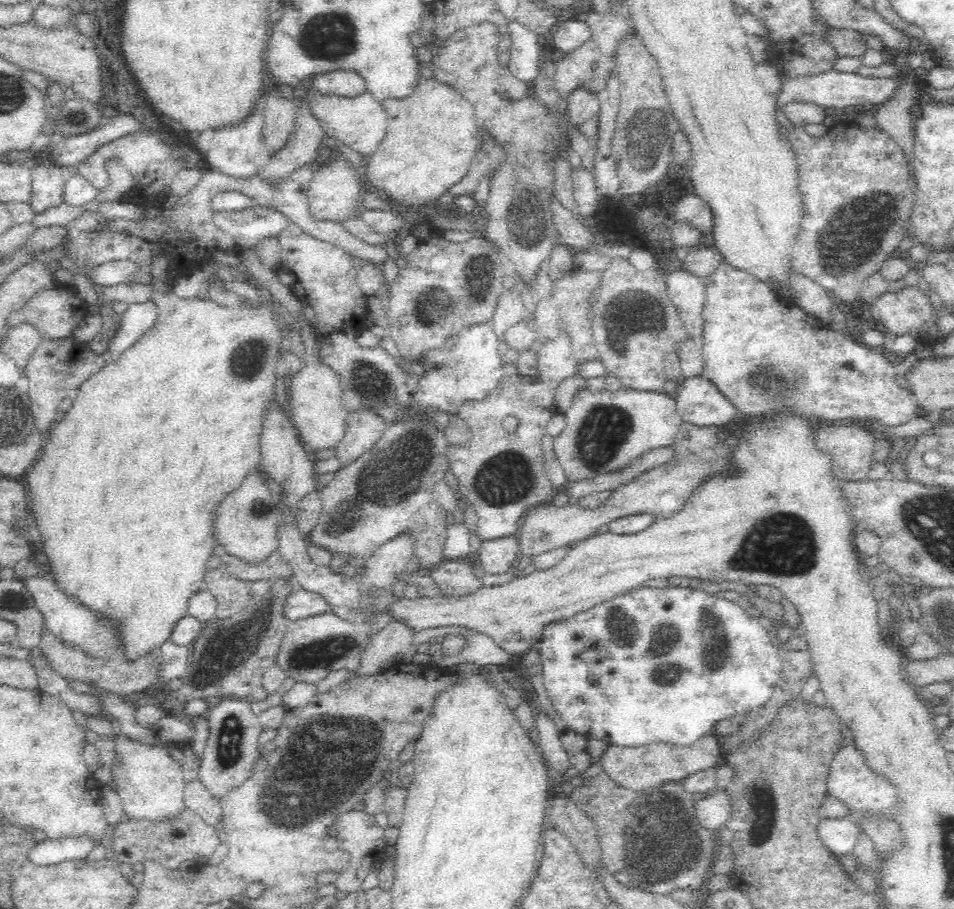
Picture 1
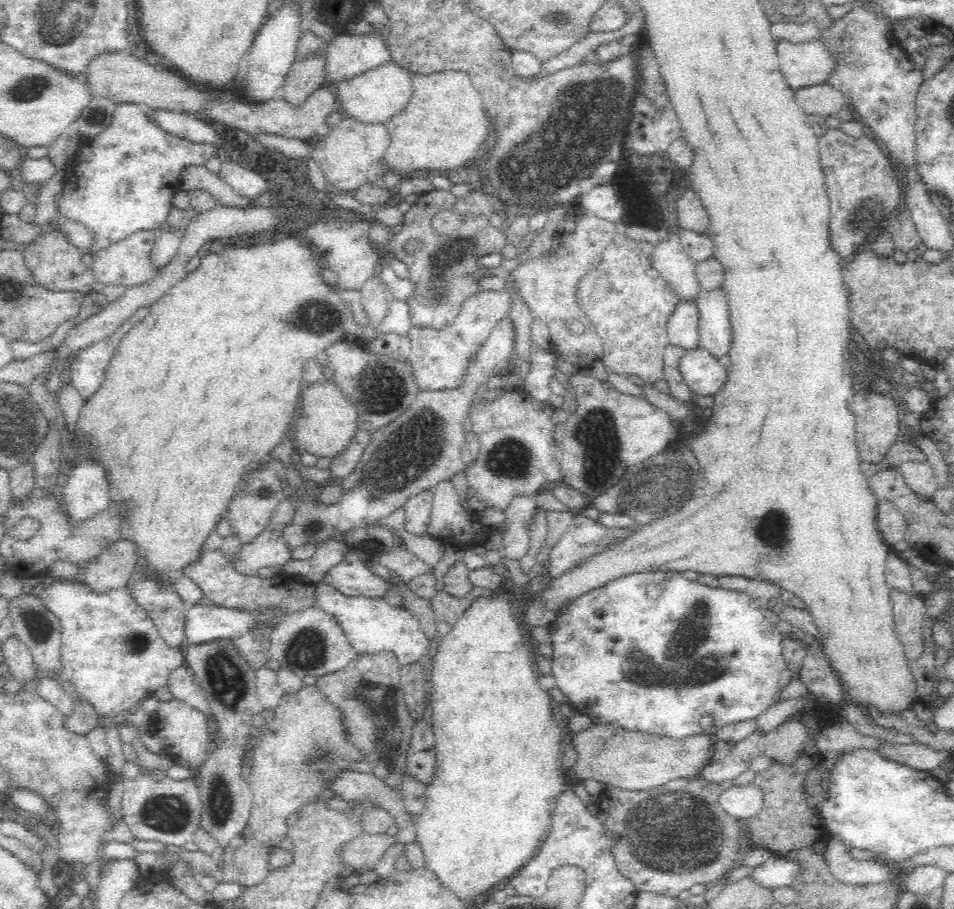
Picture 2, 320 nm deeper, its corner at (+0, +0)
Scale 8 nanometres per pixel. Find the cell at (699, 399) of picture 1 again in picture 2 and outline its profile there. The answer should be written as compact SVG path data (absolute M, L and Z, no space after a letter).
M700 349L685 351L679 364L679 372L694 398L713 397L728 382L725 363Z

